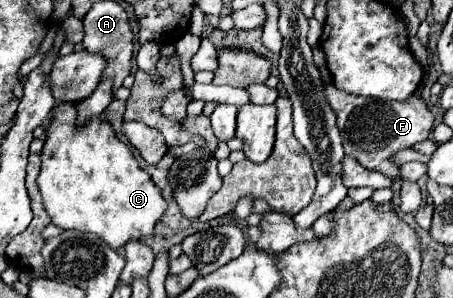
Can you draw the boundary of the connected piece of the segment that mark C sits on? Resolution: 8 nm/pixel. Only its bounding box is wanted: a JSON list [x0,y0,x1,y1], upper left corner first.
[37,102,167,250]

